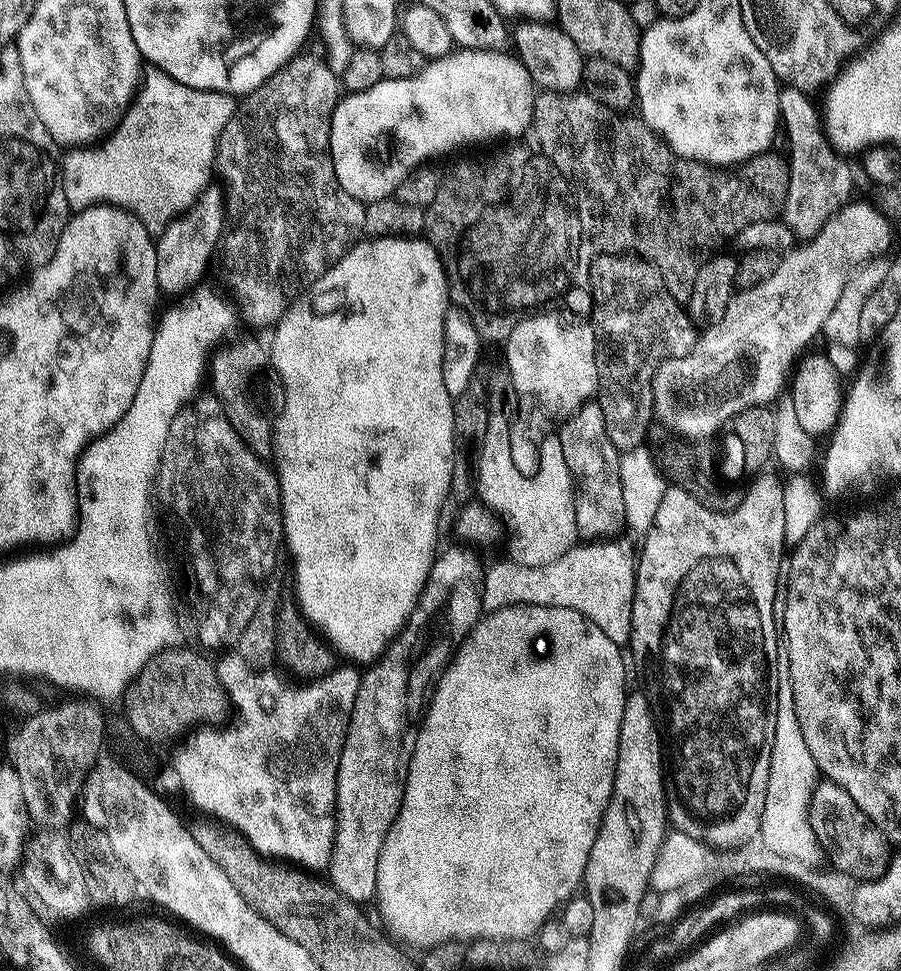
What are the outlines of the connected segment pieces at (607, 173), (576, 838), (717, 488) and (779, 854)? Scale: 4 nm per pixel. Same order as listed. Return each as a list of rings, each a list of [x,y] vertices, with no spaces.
[[[547,90],[541,91],[539,95],[532,101],[532,120],[528,123],[528,129],[524,131],[523,136],[519,137],[515,142],[509,146],[505,152],[496,152],[493,156],[488,156],[485,160],[464,160],[461,164],[456,164],[452,169],[449,170],[448,174],[441,179],[440,188],[437,190],[434,200],[428,204],[424,213],[424,231],[423,235],[426,237],[429,244],[432,245],[433,250],[440,255],[440,261],[444,267],[444,273],[448,275],[448,294],[451,303],[455,307],[460,308],[470,318],[470,322],[474,322],[474,326],[478,330],[481,341],[488,342],[488,340],[497,340],[497,342],[503,342],[507,340],[508,333],[512,331],[514,326],[518,326],[524,321],[525,316],[531,316],[537,312],[560,312],[563,310],[565,313],[583,317],[590,308],[590,271],[592,263],[597,256],[605,254],[635,254],[639,259],[648,261],[649,264],[653,264],[658,270],[658,274],[662,274],[662,282],[666,286],[669,297],[674,301],[677,300],[680,306],[687,305],[690,294],[694,294],[694,278],[698,278],[698,270],[702,270],[702,266],[706,263],[712,255],[717,251],[716,248],[719,244],[724,244],[728,239],[739,237],[742,230],[746,230],[746,226],[751,226],[753,222],[762,222],[763,220],[775,220],[781,215],[784,199],[788,193],[788,166],[783,159],[780,160],[773,154],[761,154],[752,157],[750,160],[745,160],[743,164],[739,166],[724,167],[717,166],[715,164],[703,164],[697,160],[687,160],[684,156],[680,156],[677,152],[672,158],[672,168],[670,168],[670,160],[668,160],[668,154],[666,150],[670,150],[672,147],[667,142],[661,140],[643,120],[640,119],[639,115],[636,114],[621,114],[615,112],[614,109],[608,108],[602,102],[598,102],[593,96],[589,96],[587,100],[568,100],[568,97],[572,92],[549,92]]]
[[[518,604],[514,608],[504,608],[501,612],[493,613],[472,629],[472,635],[464,639],[456,655],[452,657],[452,663],[448,665],[444,675],[436,683],[436,690],[432,693],[431,701],[425,711],[422,721],[422,727],[418,738],[416,739],[416,750],[412,755],[410,770],[408,771],[408,781],[404,791],[404,802],[402,810],[390,834],[387,842],[383,846],[383,854],[380,856],[378,878],[376,879],[376,895],[380,900],[380,906],[384,914],[384,920],[392,924],[396,932],[404,940],[409,940],[412,944],[417,944],[420,950],[427,950],[434,947],[435,944],[444,944],[447,940],[458,940],[461,942],[475,942],[477,940],[528,940],[535,937],[543,924],[547,920],[553,919],[552,912],[568,903],[573,896],[581,891],[584,883],[584,871],[586,862],[590,858],[590,852],[594,850],[594,838],[598,838],[598,830],[602,826],[602,818],[606,806],[612,797],[612,787],[614,786],[614,774],[616,773],[616,763],[618,762],[618,734],[622,726],[622,710],[626,706],[626,698],[630,691],[630,685],[627,684],[628,672],[624,669],[624,656],[621,645],[610,642],[594,622],[582,618],[578,610],[566,610],[558,606],[530,606],[529,604]]]
[[[656,426],[649,431],[646,444],[669,485],[686,490],[715,512],[733,512],[740,504],[741,489],[727,488],[716,477],[716,456],[708,445],[711,443],[677,436],[663,426]]]
[[[787,682],[777,683],[774,689],[776,697],[776,725],[774,742],[770,754],[770,778],[766,786],[766,806],[762,810],[762,822],[758,836],[763,847],[777,858],[794,858],[810,861],[819,853],[816,835],[808,822],[808,806],[812,791],[818,783],[818,769],[814,754],[802,738],[802,726],[798,726],[798,714],[794,714],[792,688]]]

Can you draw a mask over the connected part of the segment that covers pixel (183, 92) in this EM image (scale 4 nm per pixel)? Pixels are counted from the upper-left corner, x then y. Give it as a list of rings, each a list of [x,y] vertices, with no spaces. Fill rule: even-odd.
[[[163,83],[148,84],[135,93],[115,127],[96,144],[100,152],[91,152],[88,146],[65,151],[68,153],[64,160],[62,156],[62,179],[69,209],[115,204],[137,216],[148,232],[159,234],[204,193],[214,176],[220,135],[238,107],[237,97],[226,92],[199,92],[181,84]]]

